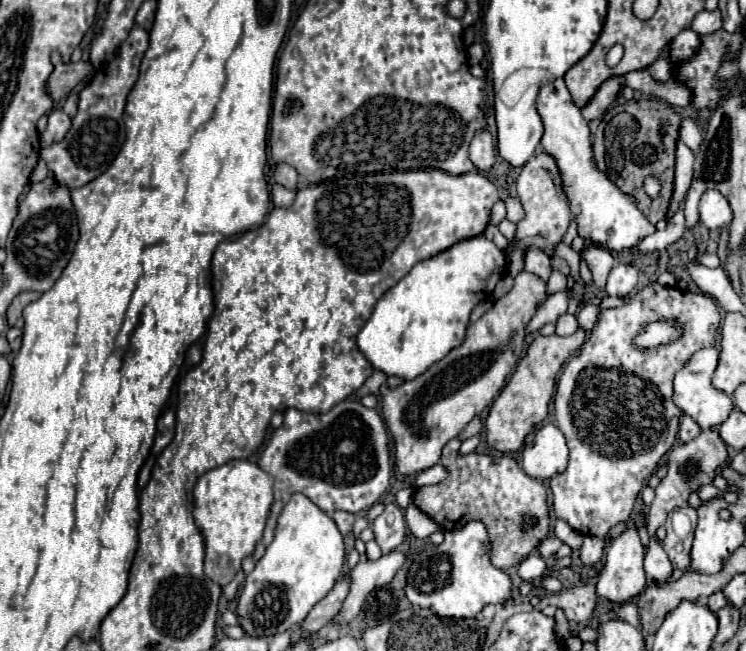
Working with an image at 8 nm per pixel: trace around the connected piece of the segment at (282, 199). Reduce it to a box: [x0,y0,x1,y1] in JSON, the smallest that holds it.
[271,185,295,207]

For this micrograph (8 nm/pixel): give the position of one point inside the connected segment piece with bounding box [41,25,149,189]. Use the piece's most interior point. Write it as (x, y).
(98, 132)

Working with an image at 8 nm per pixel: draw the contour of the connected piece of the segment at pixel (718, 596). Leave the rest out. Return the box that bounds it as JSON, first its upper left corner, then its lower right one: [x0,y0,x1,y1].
[707,591,727,613]

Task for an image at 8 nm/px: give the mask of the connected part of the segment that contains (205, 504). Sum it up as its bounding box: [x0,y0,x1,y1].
[193,461,273,585]

